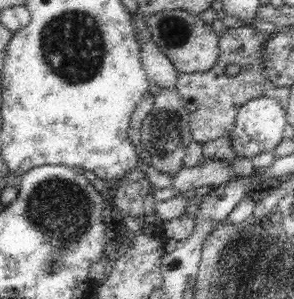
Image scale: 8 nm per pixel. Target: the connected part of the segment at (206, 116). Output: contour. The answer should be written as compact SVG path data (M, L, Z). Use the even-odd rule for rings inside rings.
M248 24L238 28L223 27L219 34L218 46L220 54L218 62L211 70L204 73L178 74L176 89L184 101L189 127L193 140L198 144L206 144L216 138L222 138L232 132L239 109L254 98L264 94L270 86L270 79L262 65L264 60L264 44L267 36ZM228 64L238 64L240 71L236 76L228 76L224 71Z

